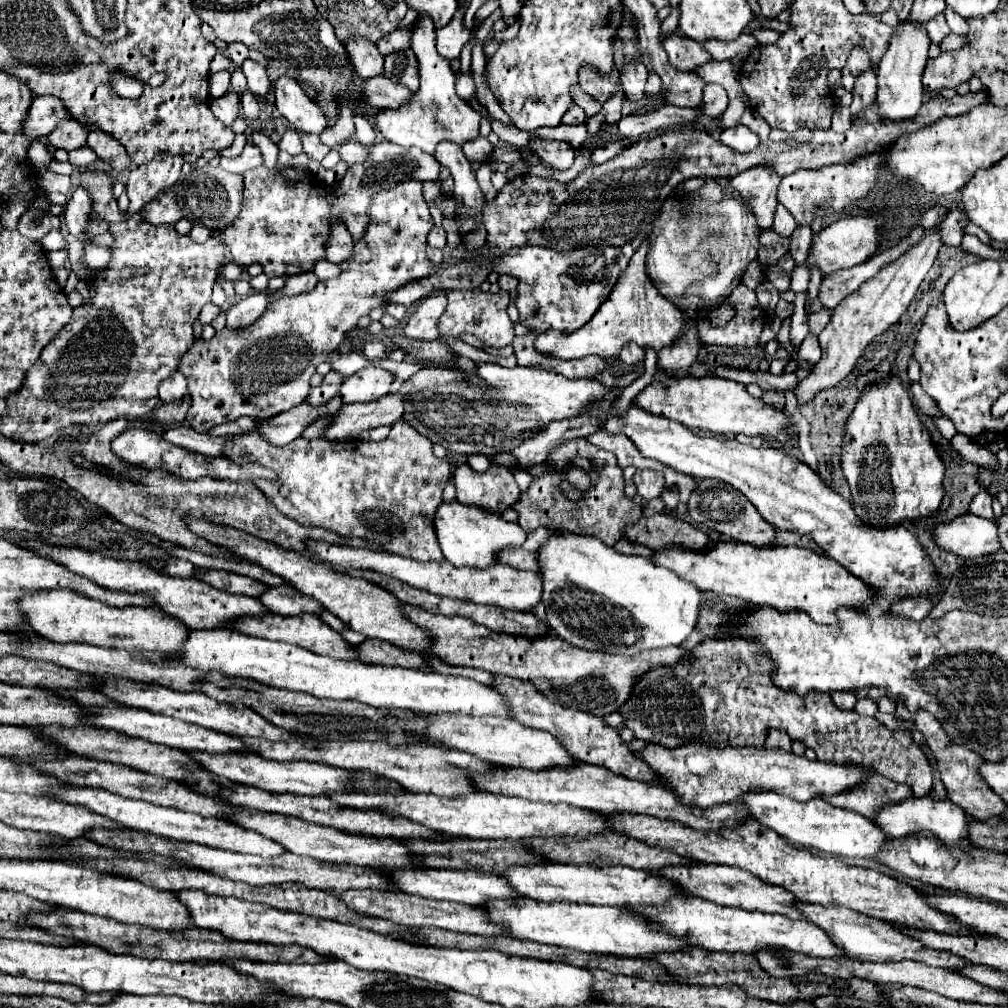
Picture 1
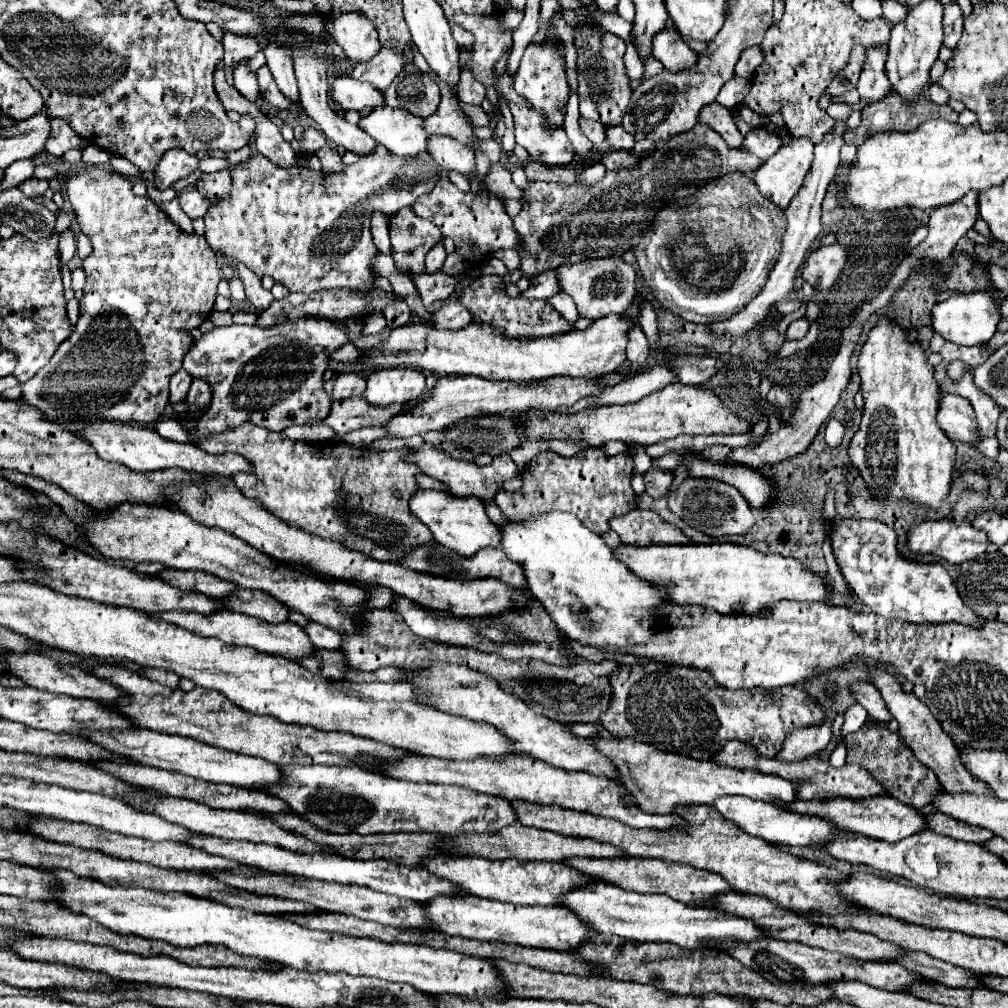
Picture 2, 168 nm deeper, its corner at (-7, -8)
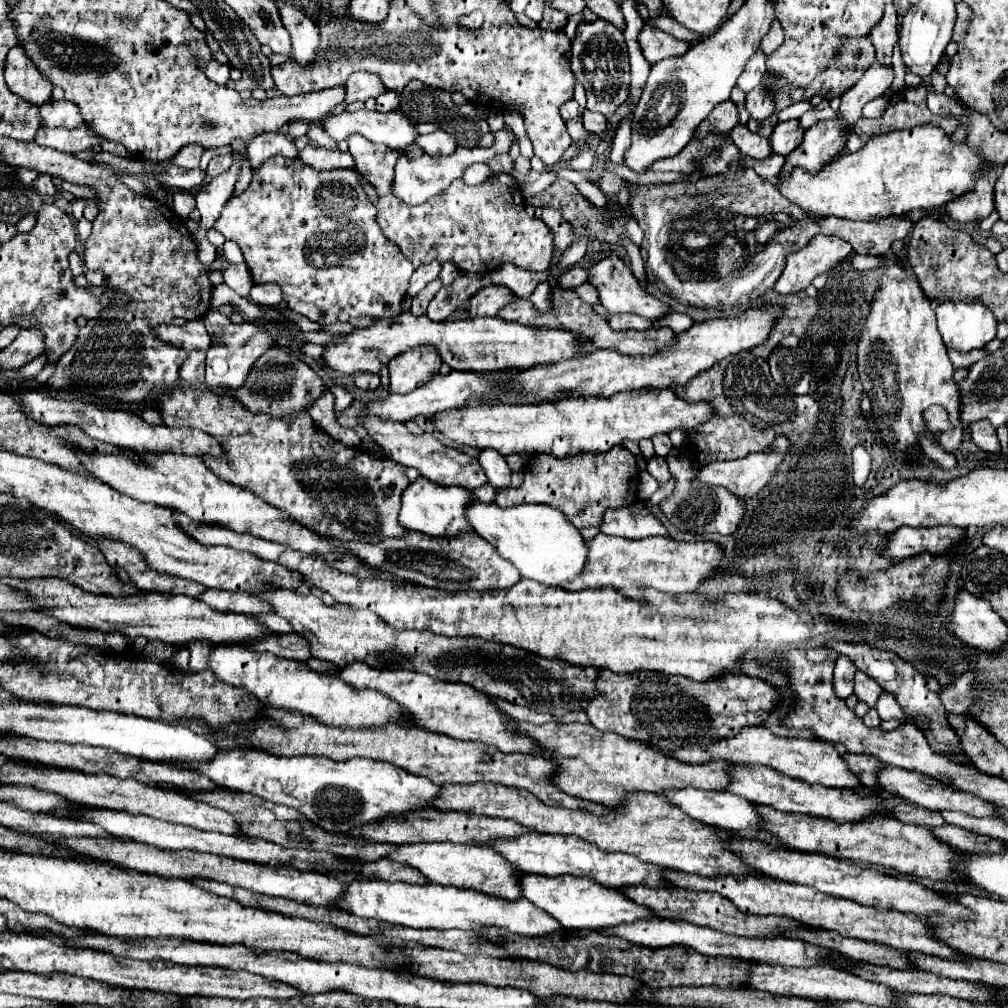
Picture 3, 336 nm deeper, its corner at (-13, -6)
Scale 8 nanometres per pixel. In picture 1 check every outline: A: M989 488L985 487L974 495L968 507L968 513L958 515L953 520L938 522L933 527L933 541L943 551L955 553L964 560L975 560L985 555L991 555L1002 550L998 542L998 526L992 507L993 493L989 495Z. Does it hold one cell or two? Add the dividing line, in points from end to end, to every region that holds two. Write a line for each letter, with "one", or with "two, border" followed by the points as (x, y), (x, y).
A: two, border (968, 513), (970, 512), (976, 516), (995, 521)

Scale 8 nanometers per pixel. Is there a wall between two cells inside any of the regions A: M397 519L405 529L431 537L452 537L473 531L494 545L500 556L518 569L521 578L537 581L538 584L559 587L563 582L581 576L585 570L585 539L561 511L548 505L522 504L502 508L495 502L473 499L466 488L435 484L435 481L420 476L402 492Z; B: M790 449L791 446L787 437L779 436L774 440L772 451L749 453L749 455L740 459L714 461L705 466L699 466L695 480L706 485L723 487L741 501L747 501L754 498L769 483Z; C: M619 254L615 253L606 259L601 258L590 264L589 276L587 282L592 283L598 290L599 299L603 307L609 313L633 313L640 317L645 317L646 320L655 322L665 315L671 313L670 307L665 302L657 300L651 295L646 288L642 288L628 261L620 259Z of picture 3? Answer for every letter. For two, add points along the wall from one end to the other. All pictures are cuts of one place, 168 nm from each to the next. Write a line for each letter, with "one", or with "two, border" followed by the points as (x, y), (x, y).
A: two, border (473, 499), (467, 505), (464, 514), (472, 530)
B: one
C: one

